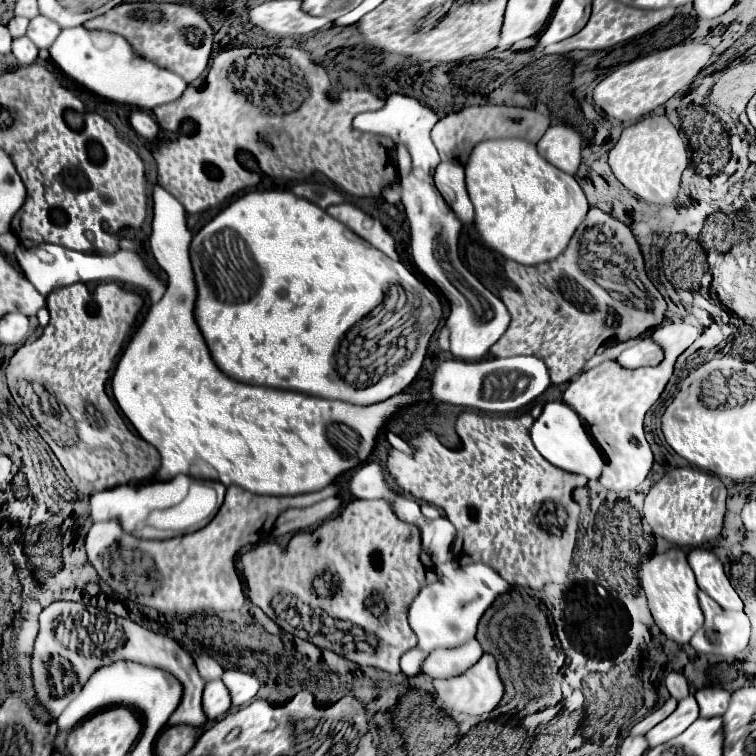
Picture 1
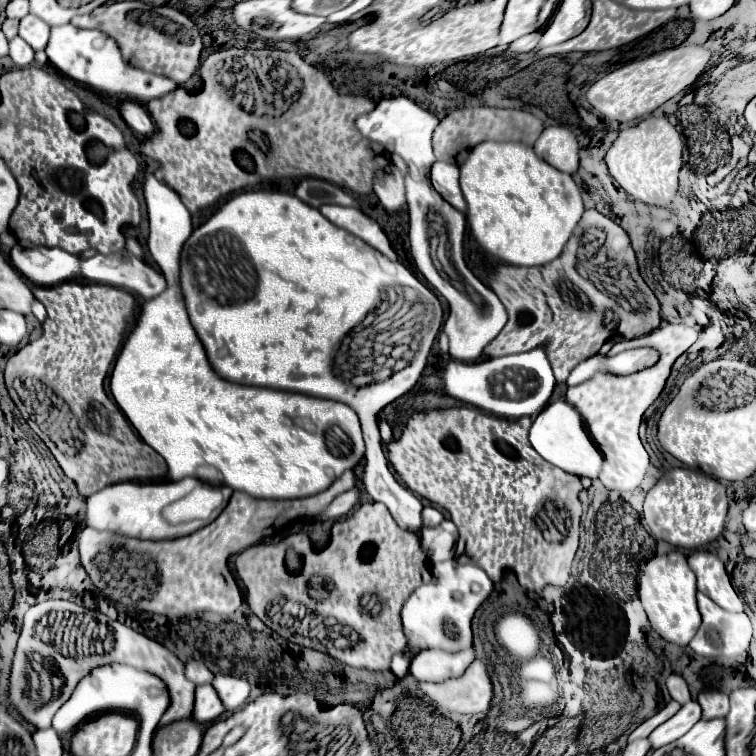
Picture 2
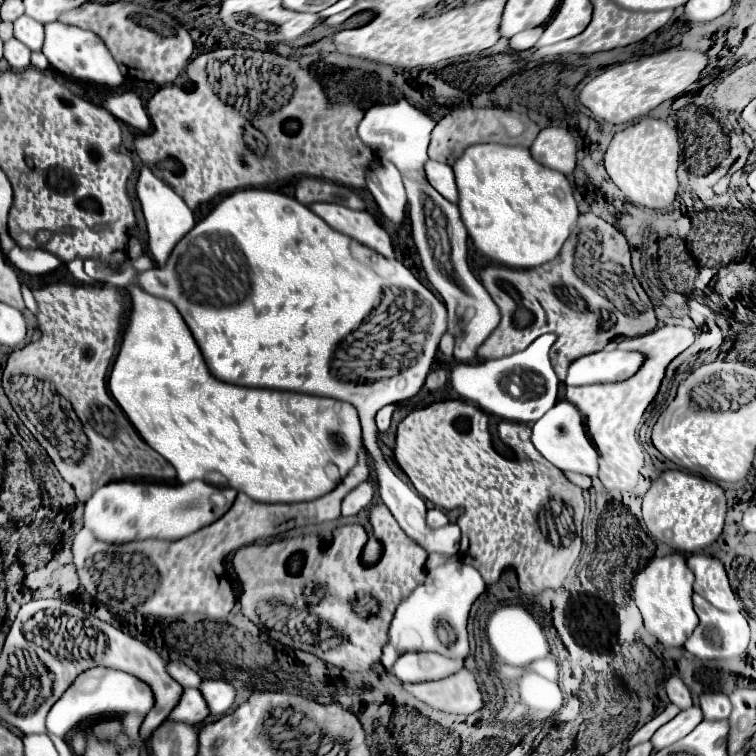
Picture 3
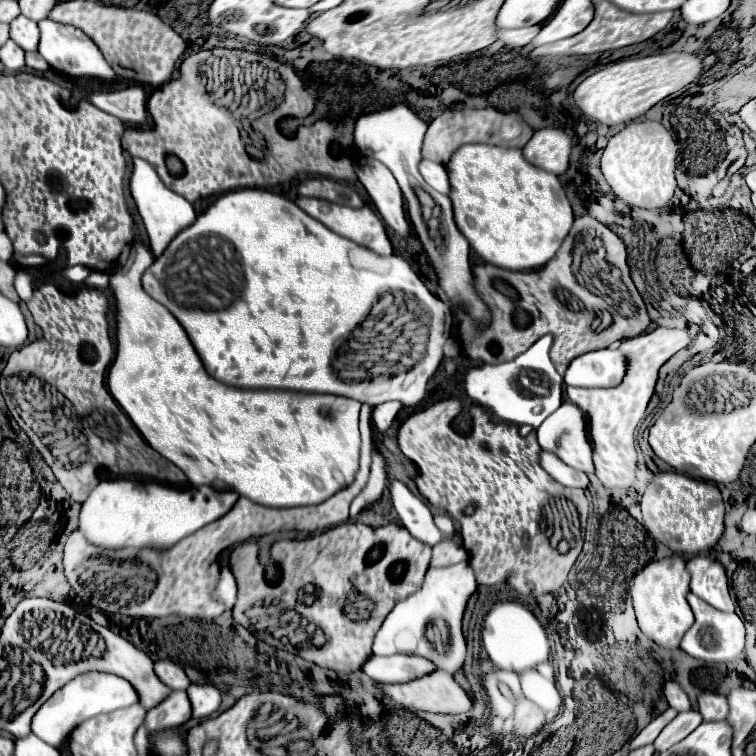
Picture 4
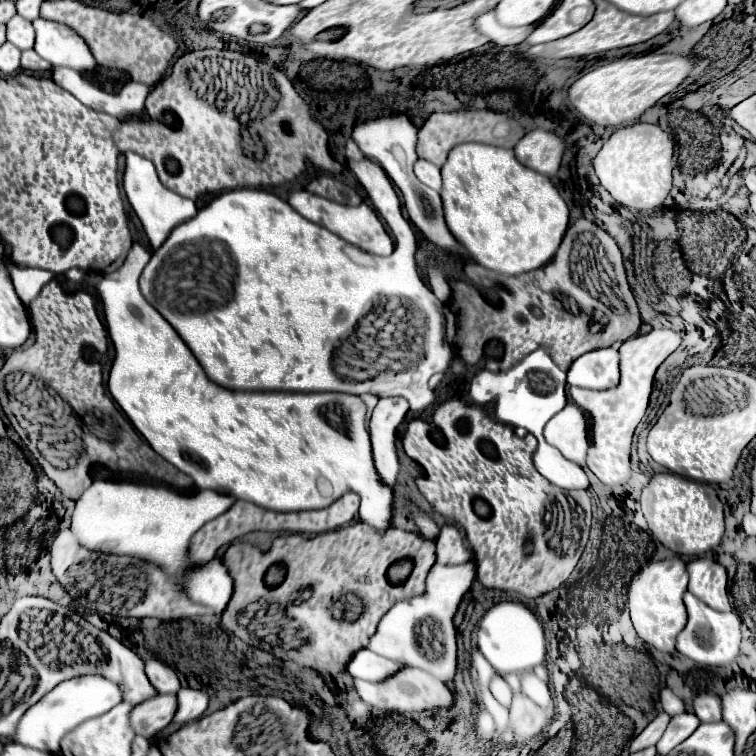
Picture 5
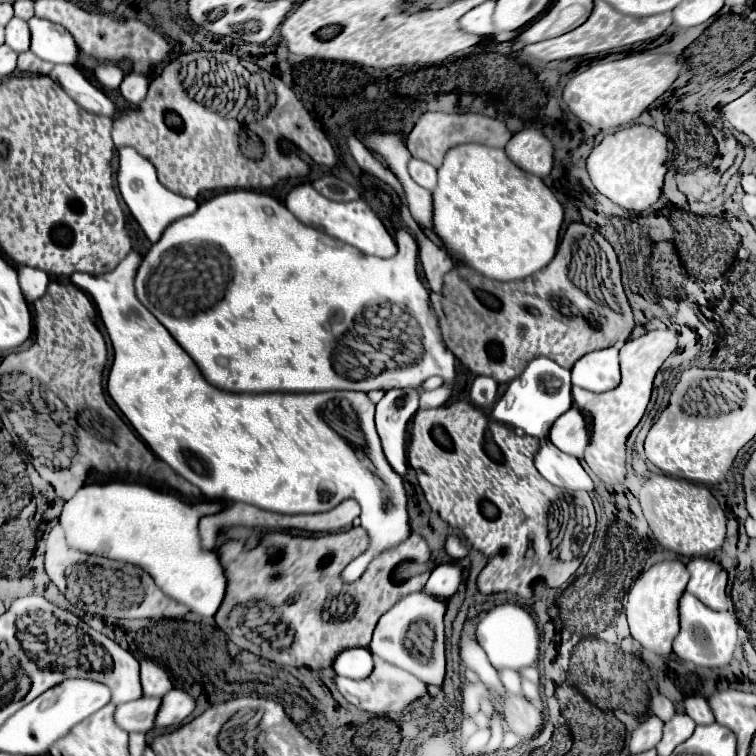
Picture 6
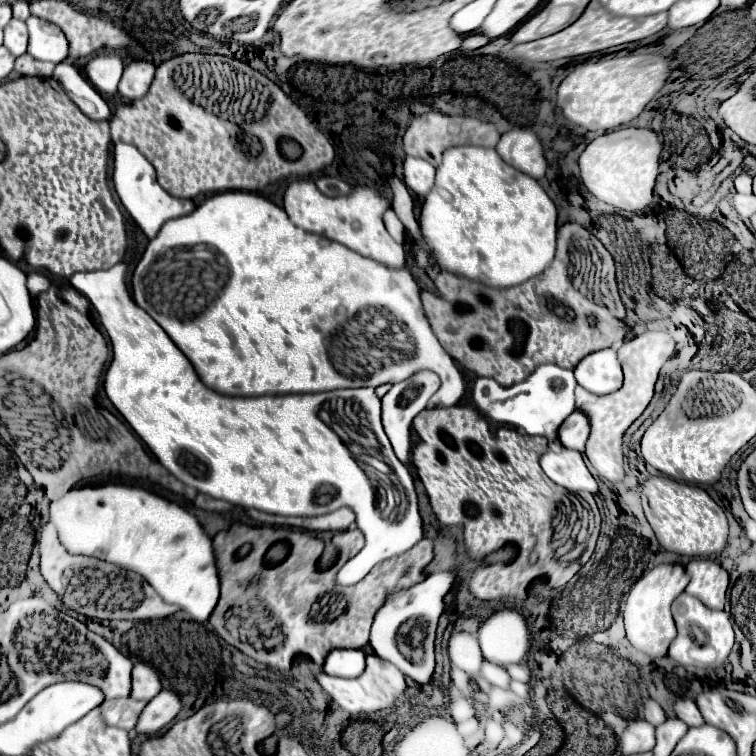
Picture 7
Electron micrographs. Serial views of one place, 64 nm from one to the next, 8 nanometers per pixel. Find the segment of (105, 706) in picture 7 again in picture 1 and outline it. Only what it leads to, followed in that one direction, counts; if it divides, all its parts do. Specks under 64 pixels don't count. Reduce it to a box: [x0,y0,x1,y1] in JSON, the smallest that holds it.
[202,680,232,720]

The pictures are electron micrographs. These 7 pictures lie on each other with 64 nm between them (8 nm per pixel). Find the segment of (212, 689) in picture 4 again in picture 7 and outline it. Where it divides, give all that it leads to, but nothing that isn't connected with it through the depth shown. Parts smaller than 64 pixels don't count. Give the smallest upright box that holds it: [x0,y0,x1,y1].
[136,690,182,734]

